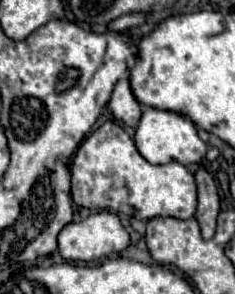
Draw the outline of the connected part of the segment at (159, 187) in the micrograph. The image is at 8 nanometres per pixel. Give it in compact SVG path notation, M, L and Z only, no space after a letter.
M106 121L92 131L70 163L72 201L86 209L108 209L108 203L128 203L134 207L134 217L140 221L152 217L192 219L196 213L196 181L194 175L180 163L172 161L166 167L148 163L136 149L132 137L118 121Z

